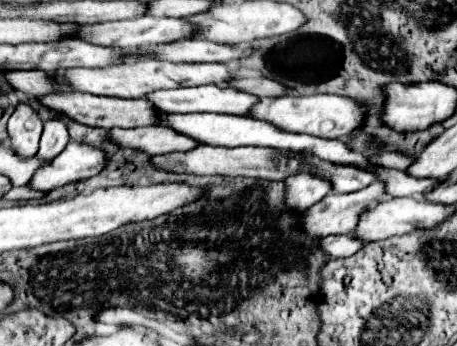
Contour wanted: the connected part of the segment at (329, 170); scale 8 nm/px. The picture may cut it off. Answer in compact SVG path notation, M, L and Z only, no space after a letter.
M311 161L311 171L323 171L331 183L335 183L335 191L339 193L353 193L371 185L377 177L371 171L361 171L357 167L335 167L333 163L325 161Z

